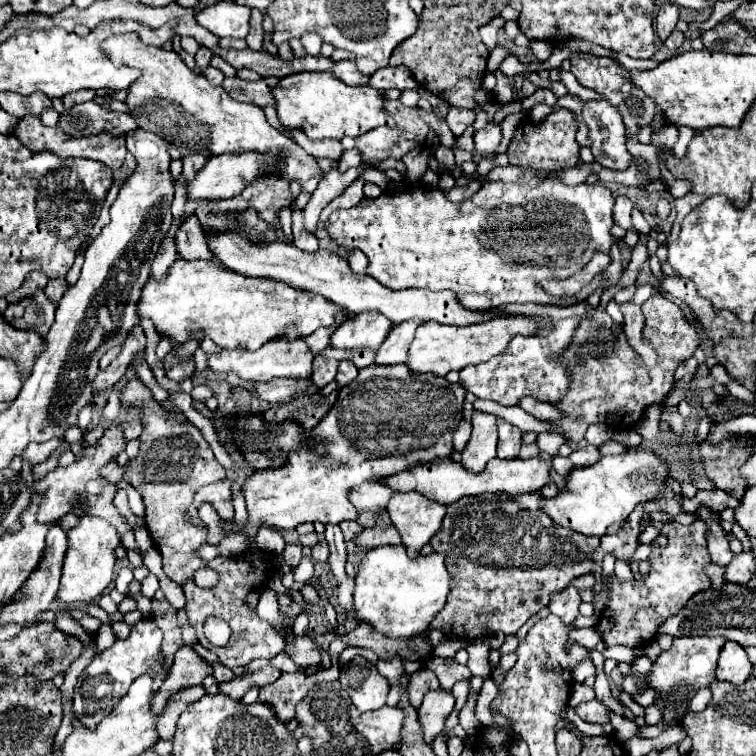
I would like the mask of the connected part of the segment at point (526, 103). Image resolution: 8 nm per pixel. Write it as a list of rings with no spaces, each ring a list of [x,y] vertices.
[[[538,89],[534,95],[530,95],[530,97],[526,97],[526,99],[522,101],[521,110],[530,109],[530,107],[540,105],[540,103],[554,107],[554,105],[556,105],[556,97],[554,97],[554,93],[552,93],[552,91],[548,91],[548,89]]]

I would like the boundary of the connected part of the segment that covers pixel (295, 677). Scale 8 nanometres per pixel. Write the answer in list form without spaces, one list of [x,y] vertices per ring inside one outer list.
[[[302,671],[282,673],[278,681],[260,687],[260,699],[268,701],[274,707],[276,715],[288,723],[296,715],[296,703],[300,703],[300,699],[304,699],[304,695],[308,695],[316,683],[316,675],[306,675]]]

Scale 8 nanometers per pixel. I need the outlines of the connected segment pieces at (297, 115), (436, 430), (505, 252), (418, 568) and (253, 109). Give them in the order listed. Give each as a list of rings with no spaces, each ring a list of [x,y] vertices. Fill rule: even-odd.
[[[296,73],[280,79],[274,87],[276,111],[280,123],[304,131],[310,139],[358,137],[378,125],[396,127],[396,121],[384,111],[384,95],[372,87],[350,87],[332,73]]]
[[[404,363],[400,365],[372,365],[360,369],[358,379],[338,393],[338,401],[322,417],[322,421],[310,431],[308,443],[290,451],[288,463],[272,471],[256,471],[244,483],[244,497],[248,507],[248,537],[250,547],[254,545],[254,535],[260,525],[270,525],[276,529],[294,529],[304,521],[322,521],[322,523],[342,523],[356,521],[358,513],[352,507],[348,493],[366,481],[386,479],[394,473],[410,469],[418,463],[428,463],[434,459],[448,459],[454,451],[452,435],[462,421],[464,405],[464,387],[460,383],[450,383],[438,379],[432,373],[412,375]],[[316,445],[324,447],[324,453]]]
[[[546,177],[544,181],[540,181],[538,185],[528,185],[528,183],[520,183],[520,181],[496,181],[496,183],[486,183],[480,187],[478,193],[474,193],[470,199],[462,201],[462,203],[452,203],[446,199],[446,195],[440,189],[428,189],[422,185],[406,185],[398,191],[384,191],[380,197],[376,199],[362,199],[358,205],[350,207],[350,209],[340,209],[334,211],[328,221],[326,221],[326,229],[328,233],[334,237],[334,241],[344,247],[344,249],[360,249],[364,251],[364,255],[368,257],[368,275],[372,275],[374,279],[378,279],[380,283],[384,283],[386,287],[392,289],[406,289],[406,287],[424,287],[424,289],[432,289],[432,291],[442,291],[442,289],[450,289],[456,293],[458,301],[476,311],[476,309],[492,309],[492,307],[500,307],[500,305],[508,305],[508,303],[542,303],[542,305],[574,305],[580,301],[586,301],[604,281],[604,275],[596,275],[596,279],[590,283],[588,289],[582,289],[580,293],[572,295],[572,297],[552,297],[550,293],[546,293],[542,289],[542,281],[558,281],[558,279],[568,279],[574,273],[582,271],[584,265],[592,259],[594,253],[604,251],[606,255],[610,255],[610,247],[618,241],[612,233],[610,227],[614,225],[614,217],[612,217],[612,207],[614,207],[614,197],[610,193],[608,187],[604,185],[588,185],[588,183],[580,183],[580,185],[566,185],[556,177]]]
[[[404,545],[374,547],[366,551],[360,561],[352,611],[344,613],[342,629],[344,633],[352,633],[352,629],[356,629],[360,623],[368,623],[386,637],[410,639],[412,635],[428,629],[434,615],[444,607],[448,591],[450,575],[444,565],[444,553],[410,559]]]
[[[134,33],[112,35],[104,41],[104,53],[116,65],[130,65],[142,71],[140,79],[136,79],[136,83],[132,83],[128,89],[130,95],[126,105],[130,115],[136,119],[138,127],[154,131],[170,141],[182,153],[182,157],[196,151],[210,151],[212,155],[240,155],[254,151],[274,157],[274,163],[270,163],[270,173],[280,179],[298,181],[304,185],[312,177],[324,177],[316,157],[306,155],[306,151],[298,147],[294,139],[274,129],[258,105],[234,101],[222,87],[210,85],[204,75],[194,75],[178,53],[160,47],[148,47]]]

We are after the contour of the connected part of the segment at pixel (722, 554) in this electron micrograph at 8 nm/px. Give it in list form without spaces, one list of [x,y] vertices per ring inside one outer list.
[[[706,505],[698,507],[698,517],[704,519],[708,523],[708,551],[712,557],[712,563],[720,565],[720,567],[728,567],[728,563],[734,559],[734,553],[728,547],[726,541],[726,533],[720,527],[720,523],[710,515],[710,509]]]

